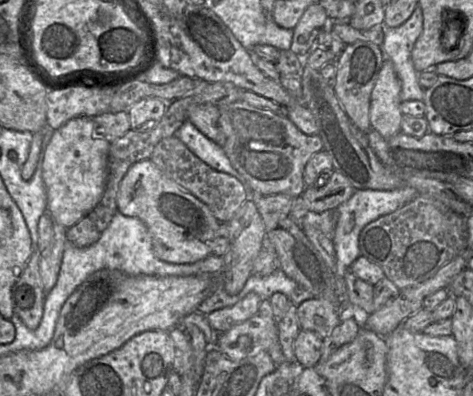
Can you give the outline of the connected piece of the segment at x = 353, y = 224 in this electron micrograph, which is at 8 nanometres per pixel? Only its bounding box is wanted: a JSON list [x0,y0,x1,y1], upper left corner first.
[331,185,418,276]

